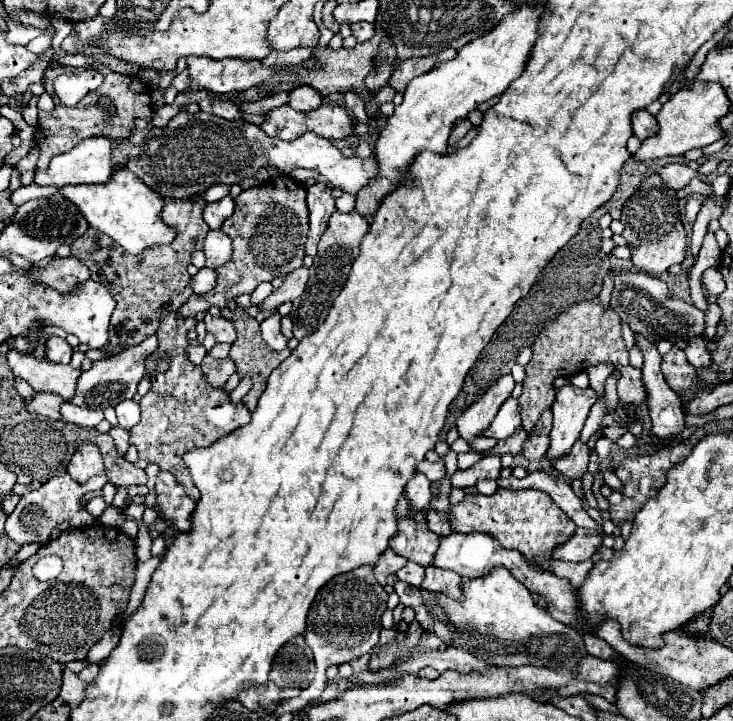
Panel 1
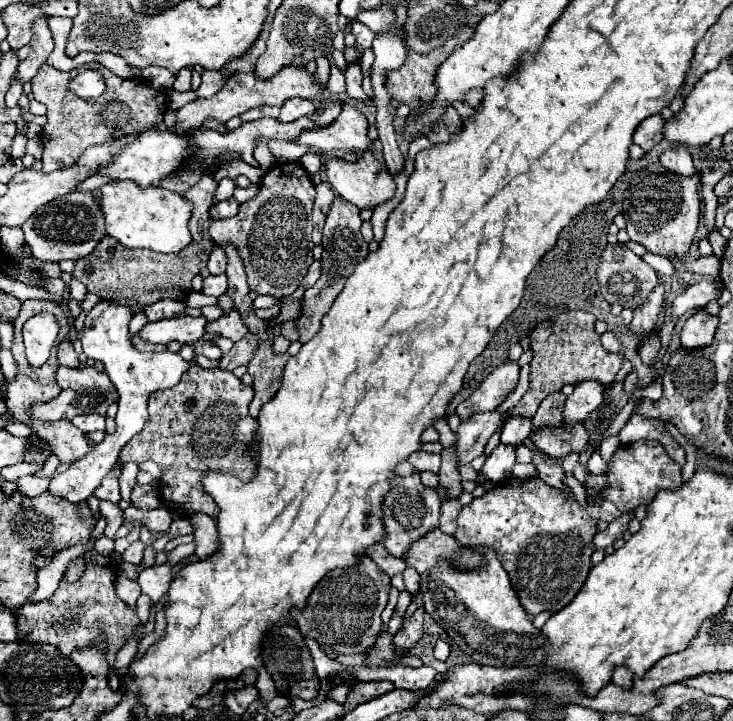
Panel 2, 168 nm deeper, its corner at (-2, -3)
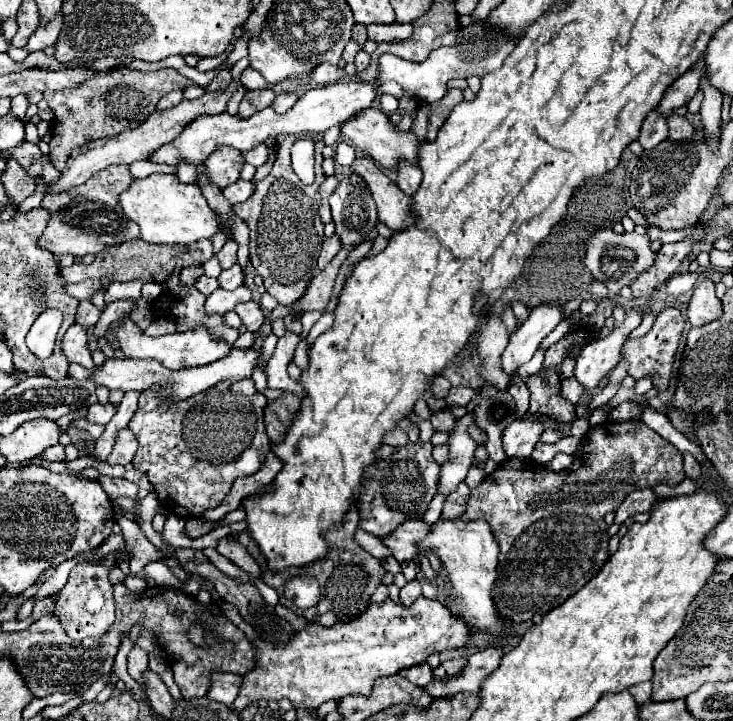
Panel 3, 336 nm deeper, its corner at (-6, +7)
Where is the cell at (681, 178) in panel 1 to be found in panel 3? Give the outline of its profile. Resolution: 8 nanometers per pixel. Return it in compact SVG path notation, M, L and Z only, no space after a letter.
M669 116L669 140L671 142L679 142L679 140L691 140L693 136L693 126L681 118L681 116Z

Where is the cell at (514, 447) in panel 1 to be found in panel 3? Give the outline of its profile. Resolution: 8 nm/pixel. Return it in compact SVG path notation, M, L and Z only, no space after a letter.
M515 382L511 388L509 388L509 394L513 396L515 400L515 412L517 412L517 418L523 418L529 410L529 390L523 382Z

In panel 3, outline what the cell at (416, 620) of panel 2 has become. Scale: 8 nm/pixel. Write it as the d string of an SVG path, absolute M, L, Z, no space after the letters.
M417 580L407 582L407 584L401 588L401 602L403 602L405 606L411 606L419 596L421 596L421 584L419 584Z

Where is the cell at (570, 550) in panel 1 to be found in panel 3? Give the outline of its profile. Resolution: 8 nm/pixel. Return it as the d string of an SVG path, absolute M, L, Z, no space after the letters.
M647 488L627 494L627 498L623 500L623 504L619 506L619 510L615 514L615 524L623 524L627 518L631 518L637 512L651 512L651 506L657 500L659 498L653 494L653 490L647 490Z

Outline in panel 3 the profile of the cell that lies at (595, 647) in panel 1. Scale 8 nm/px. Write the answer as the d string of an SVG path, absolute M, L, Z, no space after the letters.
M651 682L631 686L629 694L635 698L635 702L651 702Z

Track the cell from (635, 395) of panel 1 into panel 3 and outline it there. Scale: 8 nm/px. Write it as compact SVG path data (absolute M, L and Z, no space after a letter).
M683 454L683 462L685 462L685 474L693 480L699 480L701 464L695 460L695 456L693 454Z

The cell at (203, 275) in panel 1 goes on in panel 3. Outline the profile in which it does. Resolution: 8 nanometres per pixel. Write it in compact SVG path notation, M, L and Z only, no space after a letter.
M235 264L235 266L227 268L227 270L223 270L217 280L219 280L219 286L223 290L235 290L237 286L243 284L243 270L241 270L239 264Z

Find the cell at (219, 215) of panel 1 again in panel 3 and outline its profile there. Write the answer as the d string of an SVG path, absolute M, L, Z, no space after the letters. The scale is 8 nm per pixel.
M237 180L235 184L227 186L223 190L223 196L231 202L231 204L239 204L239 202L245 202L251 194L253 194L255 186L251 182L245 182L245 180Z

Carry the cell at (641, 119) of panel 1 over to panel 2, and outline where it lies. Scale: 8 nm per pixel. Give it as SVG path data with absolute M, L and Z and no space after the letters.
M659 114L649 116L647 120L643 120L637 126L637 130L633 134L633 142L637 146L641 146L645 152L653 150L663 140L663 126L665 126L665 122L663 122L663 118Z

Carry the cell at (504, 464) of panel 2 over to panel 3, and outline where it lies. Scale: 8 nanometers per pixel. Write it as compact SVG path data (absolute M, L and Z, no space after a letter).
M521 418L511 422L503 430L503 450L507 458L531 458L531 450L535 448L541 432L543 424L539 420Z

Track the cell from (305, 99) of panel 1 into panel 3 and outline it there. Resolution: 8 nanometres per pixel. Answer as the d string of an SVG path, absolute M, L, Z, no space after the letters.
M281 92L273 102L273 110L279 114L285 114L287 110L291 110L291 106L295 106L297 100L299 100L297 92Z

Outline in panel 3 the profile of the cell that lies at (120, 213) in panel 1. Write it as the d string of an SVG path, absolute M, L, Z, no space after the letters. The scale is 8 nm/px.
M171 174L135 178L129 190L119 196L119 204L125 216L139 226L139 236L153 244L193 244L201 238L211 238L217 230L221 230L219 216L209 208L199 186L181 184L177 176Z

